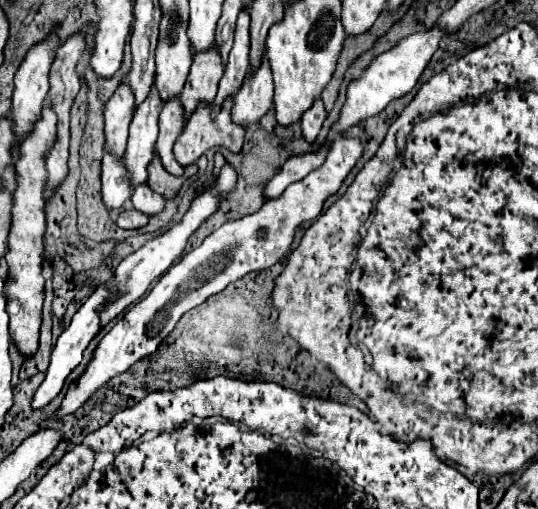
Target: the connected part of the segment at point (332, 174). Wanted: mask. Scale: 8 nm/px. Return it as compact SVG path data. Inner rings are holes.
M342 137L334 141L326 157L326 163L320 169L306 175L306 179L292 183L280 197L266 201L260 211L224 223L220 229L208 235L200 247L192 249L178 263L174 263L160 277L160 281L154 283L154 287L136 305L132 305L122 315L122 319L100 339L84 373L70 383L62 405L56 409L56 417L64 419L66 415L72 415L112 377L124 373L130 365L134 365L142 357L152 355L158 349L158 345L164 341L164 337L158 335L170 335L170 331L186 311L204 303L210 295L220 293L226 285L238 281L246 273L268 269L280 259L284 259L286 253L290 251L294 229L302 221L316 219L320 215L324 201L328 199L328 195L340 189L342 181L356 165L360 155L362 155L362 145L358 139Z

